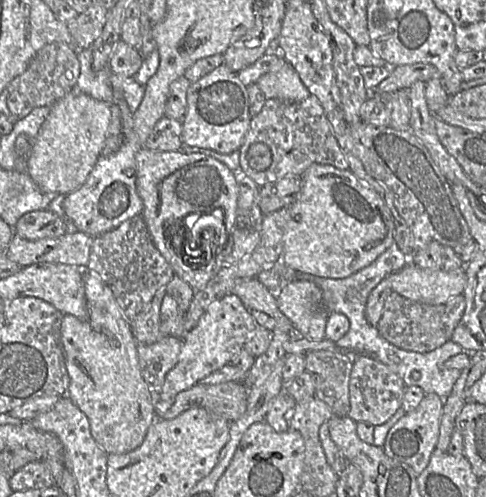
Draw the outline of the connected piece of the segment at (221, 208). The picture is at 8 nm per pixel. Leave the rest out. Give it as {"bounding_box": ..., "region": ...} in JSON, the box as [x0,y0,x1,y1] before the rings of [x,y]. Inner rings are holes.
{"bounding_box":[136,147,239,292],"region":[[[146,147],[136,153],[136,164],[136,189],[144,204],[141,215],[154,245],[175,275],[196,292],[200,291],[225,266],[225,259],[233,247],[233,232],[239,229],[236,226],[239,187],[235,173],[224,163],[205,154],[153,151]],[[193,226],[199,226],[200,236],[197,238],[227,238],[222,251],[212,249],[211,261],[198,270],[192,269],[179,257],[181,245],[190,238]]]}

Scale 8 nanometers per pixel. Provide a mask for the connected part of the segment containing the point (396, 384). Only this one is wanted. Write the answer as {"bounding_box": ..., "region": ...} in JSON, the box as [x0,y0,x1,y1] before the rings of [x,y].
{"bounding_box":[348,356,406,426],"region":[[[357,356],[350,374],[348,417],[378,426],[388,421],[401,407],[406,390],[404,380],[385,364],[367,356]]]}

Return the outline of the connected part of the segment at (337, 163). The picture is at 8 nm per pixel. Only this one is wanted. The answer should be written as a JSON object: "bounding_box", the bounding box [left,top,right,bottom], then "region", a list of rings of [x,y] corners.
{"bounding_box":[239,96,348,188],"region":[[[315,96],[296,103],[267,99],[261,112],[251,119],[244,142],[239,149],[241,171],[250,177],[259,188],[288,176],[301,176],[312,164],[326,164],[340,170],[348,169],[346,154],[341,149],[324,109]]]}

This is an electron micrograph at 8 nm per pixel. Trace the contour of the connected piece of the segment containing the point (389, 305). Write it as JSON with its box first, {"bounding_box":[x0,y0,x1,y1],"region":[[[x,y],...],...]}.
{"bounding_box":[376,291,466,353],"region":[[[391,291],[376,328],[383,338],[401,349],[428,353],[451,340],[465,308],[466,300],[462,294],[451,298],[444,304],[428,305],[412,301]]]}

